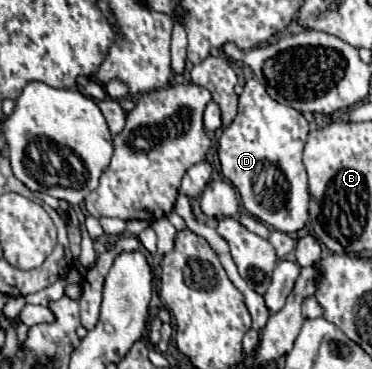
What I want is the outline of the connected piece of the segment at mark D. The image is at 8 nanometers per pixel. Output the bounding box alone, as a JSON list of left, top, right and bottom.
[219,79,309,233]

